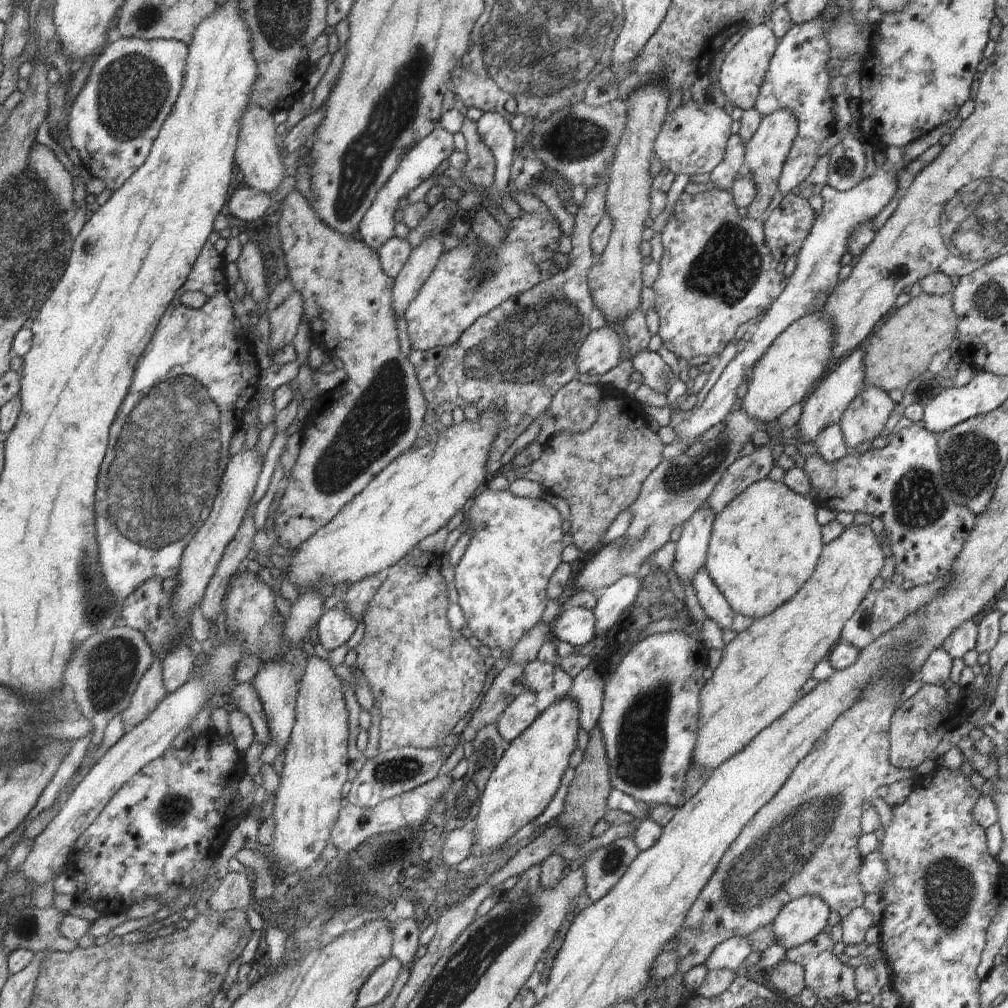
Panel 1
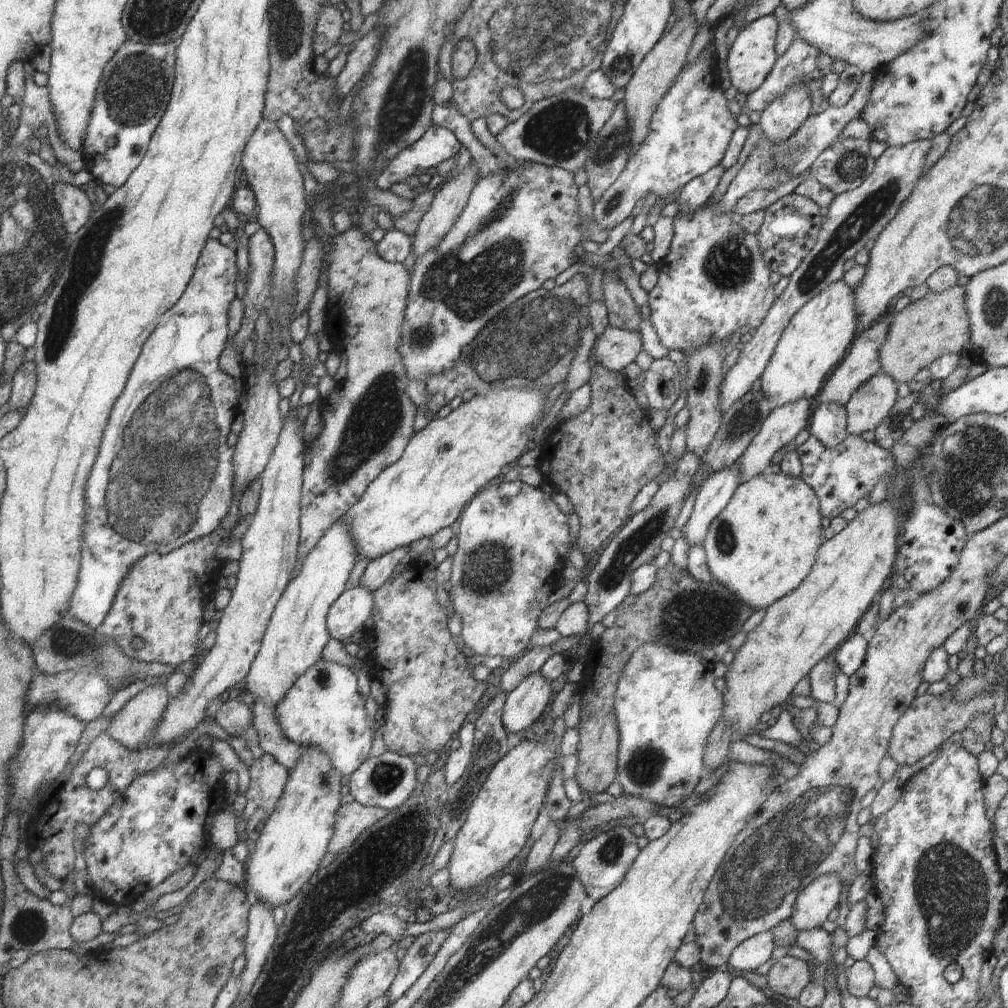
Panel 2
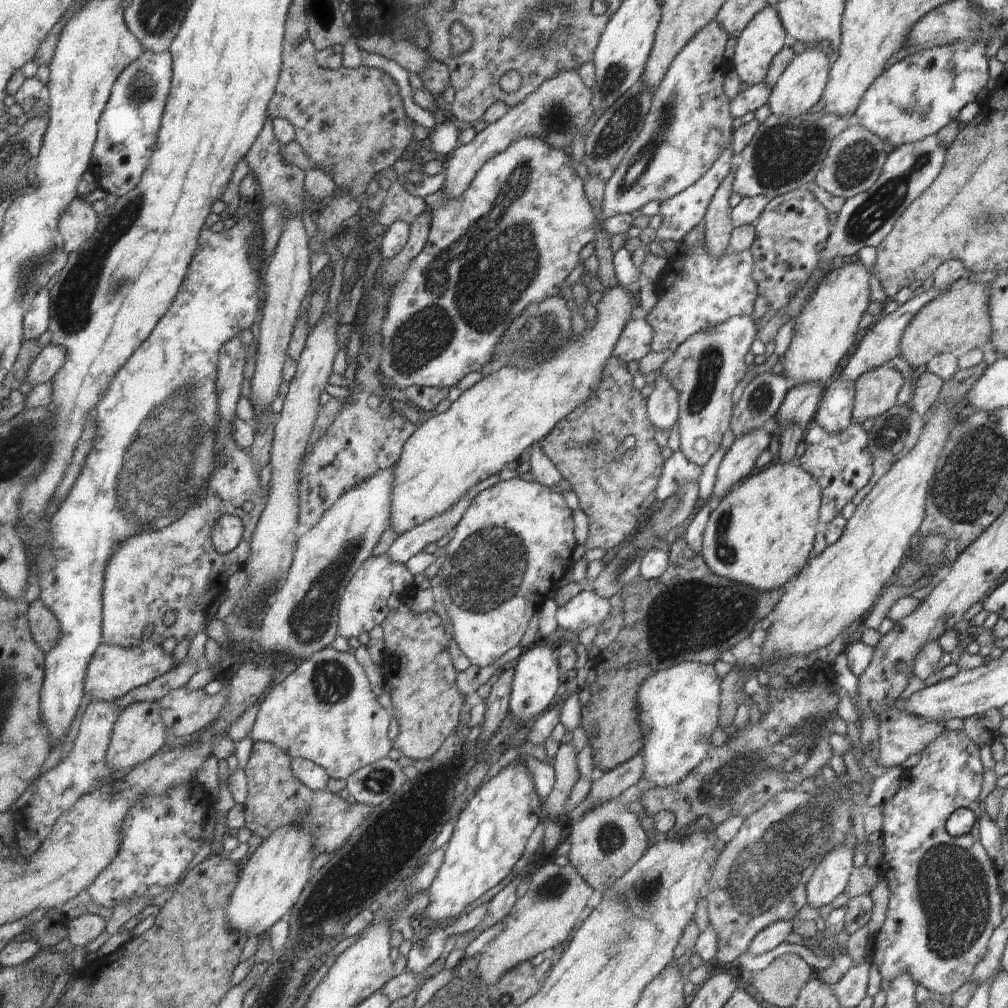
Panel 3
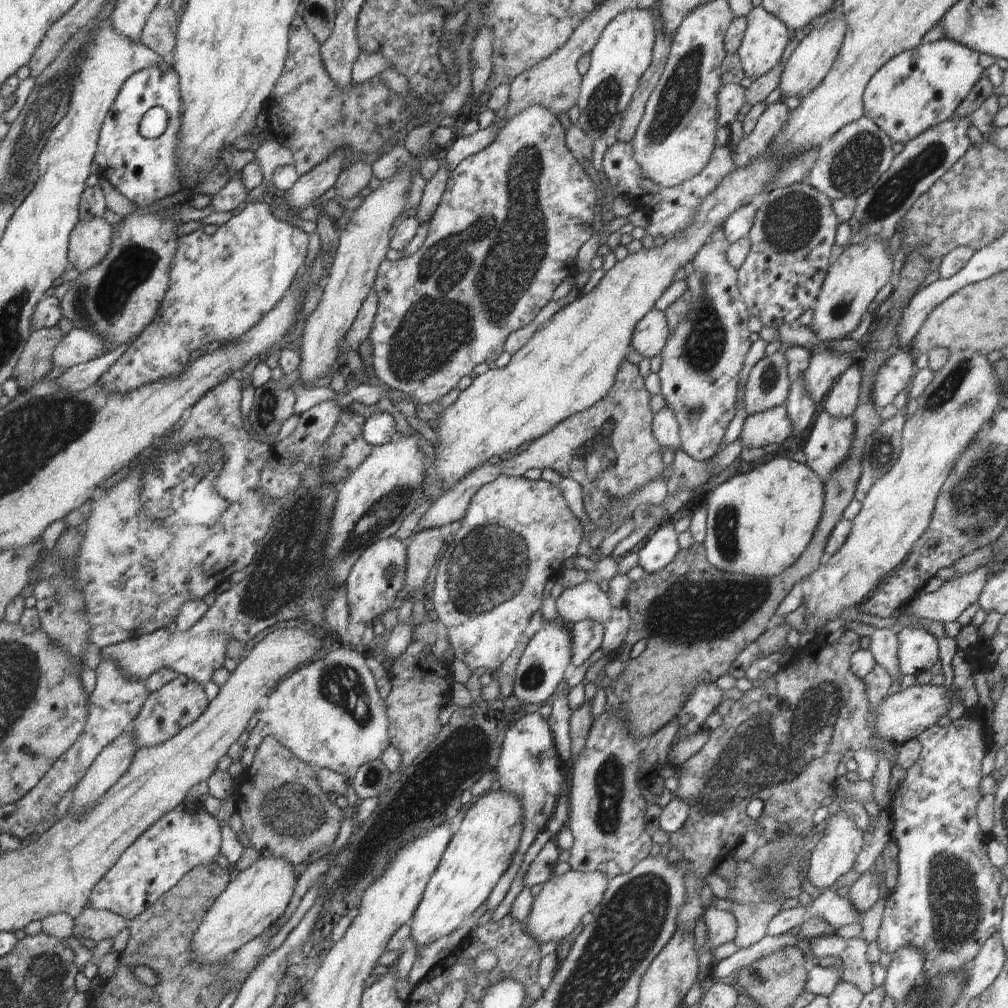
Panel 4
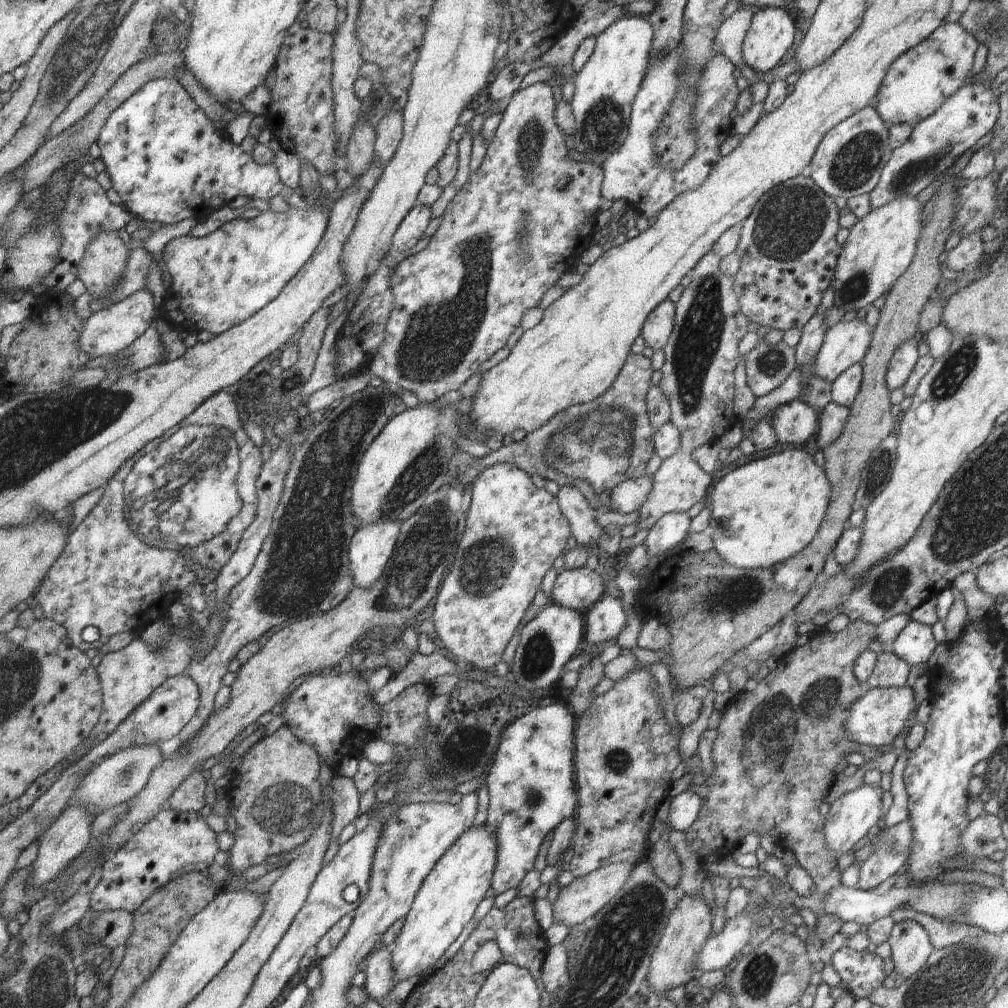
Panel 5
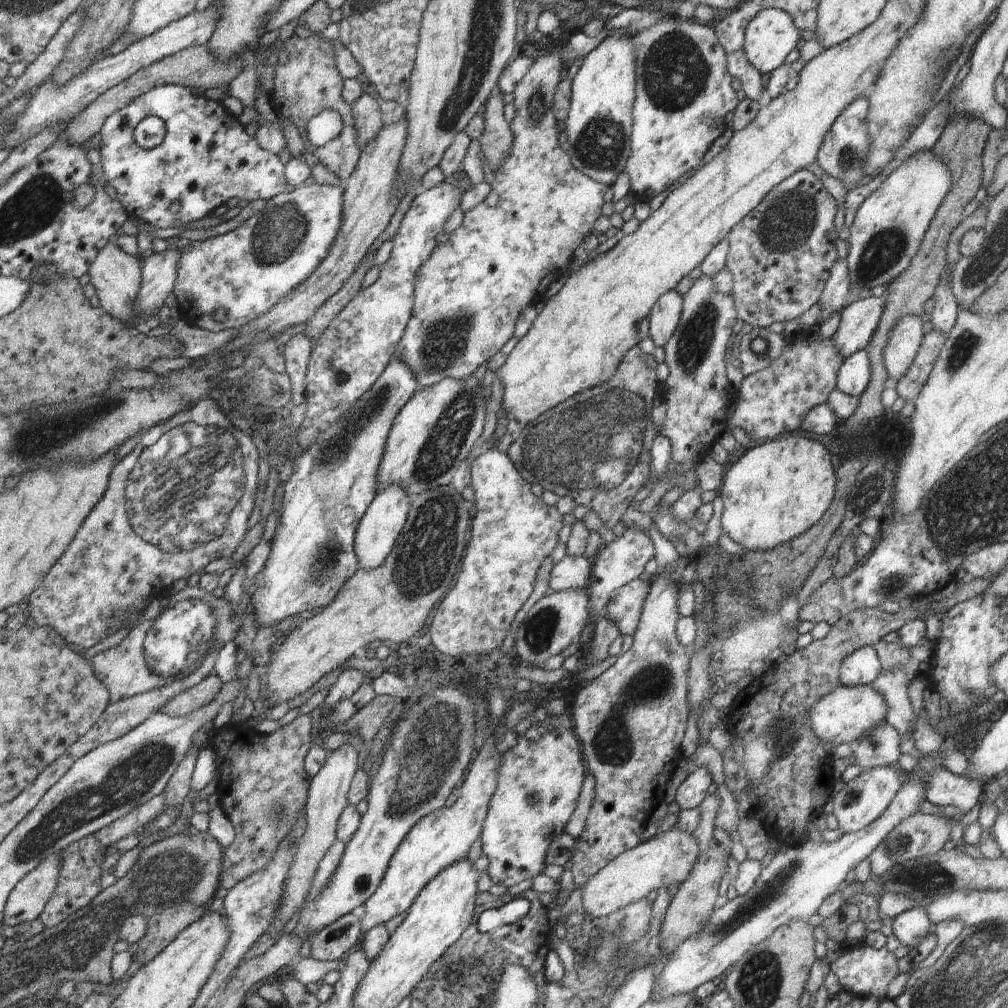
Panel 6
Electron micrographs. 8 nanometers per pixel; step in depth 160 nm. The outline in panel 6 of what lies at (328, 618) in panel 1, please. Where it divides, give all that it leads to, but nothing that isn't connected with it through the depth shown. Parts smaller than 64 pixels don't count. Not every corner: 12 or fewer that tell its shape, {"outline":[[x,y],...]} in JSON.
{"outline":[[378,492],[354,537],[359,568],[384,564],[407,521],[410,497]]}

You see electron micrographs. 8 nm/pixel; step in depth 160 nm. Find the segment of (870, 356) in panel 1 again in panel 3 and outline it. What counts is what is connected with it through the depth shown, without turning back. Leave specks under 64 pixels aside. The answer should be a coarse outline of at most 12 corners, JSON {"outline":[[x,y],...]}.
{"outline":[[966,282],[912,317],[898,345],[916,370],[987,348],[987,284]]}

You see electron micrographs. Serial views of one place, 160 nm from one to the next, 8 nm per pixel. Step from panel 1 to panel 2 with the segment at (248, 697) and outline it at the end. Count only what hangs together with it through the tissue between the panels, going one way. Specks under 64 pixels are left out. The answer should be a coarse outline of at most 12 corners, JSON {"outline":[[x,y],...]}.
{"outline":[[272,706],[250,710],[260,748],[290,770],[302,745],[284,736]]}

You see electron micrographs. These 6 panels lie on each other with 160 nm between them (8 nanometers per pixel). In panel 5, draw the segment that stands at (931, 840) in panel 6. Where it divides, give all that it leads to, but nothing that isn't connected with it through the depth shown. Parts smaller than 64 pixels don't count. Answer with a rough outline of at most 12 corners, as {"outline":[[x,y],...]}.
{"outline":[[905,820],[884,830],[860,866],[856,888],[872,891],[907,863]]}

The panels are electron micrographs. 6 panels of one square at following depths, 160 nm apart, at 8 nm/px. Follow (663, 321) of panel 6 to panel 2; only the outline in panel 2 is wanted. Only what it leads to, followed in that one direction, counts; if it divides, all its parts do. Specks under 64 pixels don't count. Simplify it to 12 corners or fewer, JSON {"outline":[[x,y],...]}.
{"outline":[[608,325],[591,353],[621,371],[642,351],[640,334]]}

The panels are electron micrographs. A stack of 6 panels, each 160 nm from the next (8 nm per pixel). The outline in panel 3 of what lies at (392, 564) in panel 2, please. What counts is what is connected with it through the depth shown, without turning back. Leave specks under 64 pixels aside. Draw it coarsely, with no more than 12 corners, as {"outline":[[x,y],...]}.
{"outline":[[499,475],[479,482],[443,515],[398,535],[385,554],[405,565],[426,545],[449,538],[474,497]]}

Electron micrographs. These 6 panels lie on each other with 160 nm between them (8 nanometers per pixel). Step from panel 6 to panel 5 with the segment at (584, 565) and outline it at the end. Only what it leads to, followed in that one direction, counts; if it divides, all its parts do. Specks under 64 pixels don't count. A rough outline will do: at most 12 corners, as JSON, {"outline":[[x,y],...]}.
{"outline":[[565,569],[550,601],[584,613],[606,596],[600,570]]}

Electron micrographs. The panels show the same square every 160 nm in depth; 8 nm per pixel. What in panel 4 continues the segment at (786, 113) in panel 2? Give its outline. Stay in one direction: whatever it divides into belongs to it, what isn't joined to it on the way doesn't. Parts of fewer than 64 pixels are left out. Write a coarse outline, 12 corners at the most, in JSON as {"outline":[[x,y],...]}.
{"outline":[[830,11],[781,72],[780,100],[808,96],[826,78],[847,29]]}

